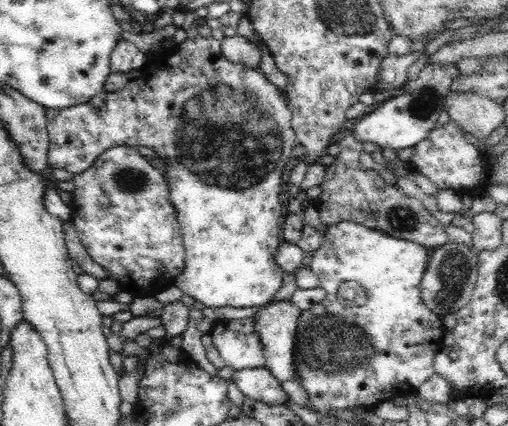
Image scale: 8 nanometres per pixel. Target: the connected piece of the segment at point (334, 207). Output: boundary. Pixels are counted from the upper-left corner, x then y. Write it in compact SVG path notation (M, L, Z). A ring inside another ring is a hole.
M348 134L338 144L340 153L335 155L335 162L327 166L319 184L321 193L314 202L325 225L351 221L388 236L407 239L424 248L435 249L449 243L444 224L430 213L420 199L404 194L396 184L387 183L378 171L360 168L361 141Z

